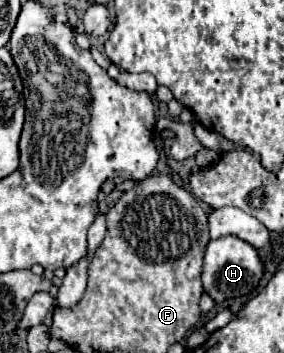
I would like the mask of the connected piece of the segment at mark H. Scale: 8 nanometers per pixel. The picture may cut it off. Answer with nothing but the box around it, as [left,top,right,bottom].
[203,236,265,302]

